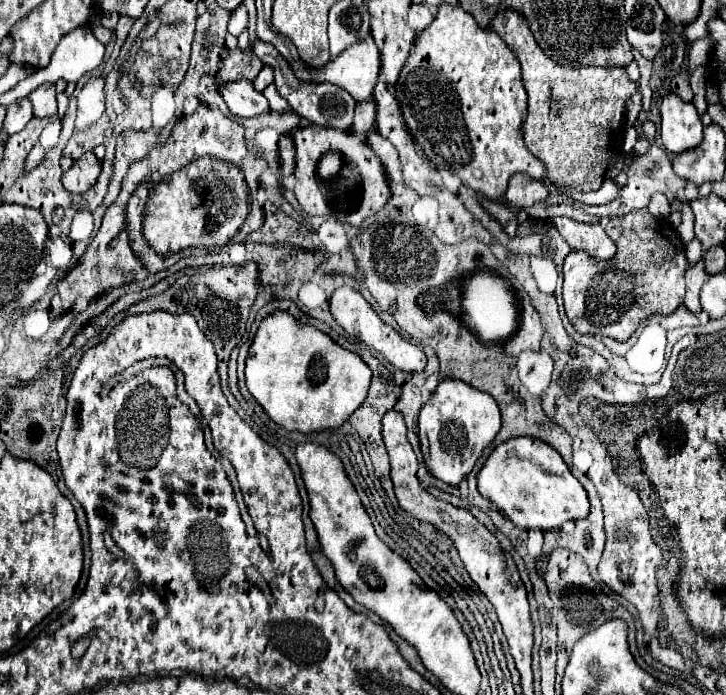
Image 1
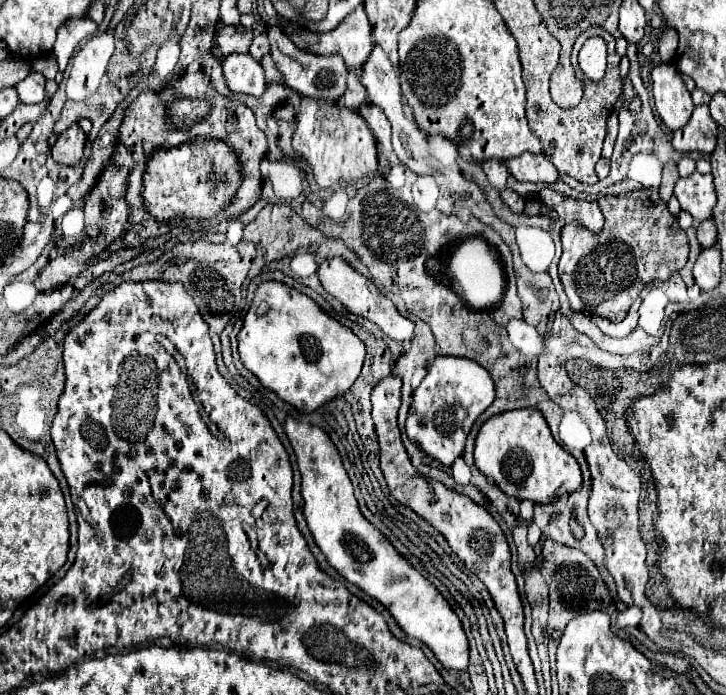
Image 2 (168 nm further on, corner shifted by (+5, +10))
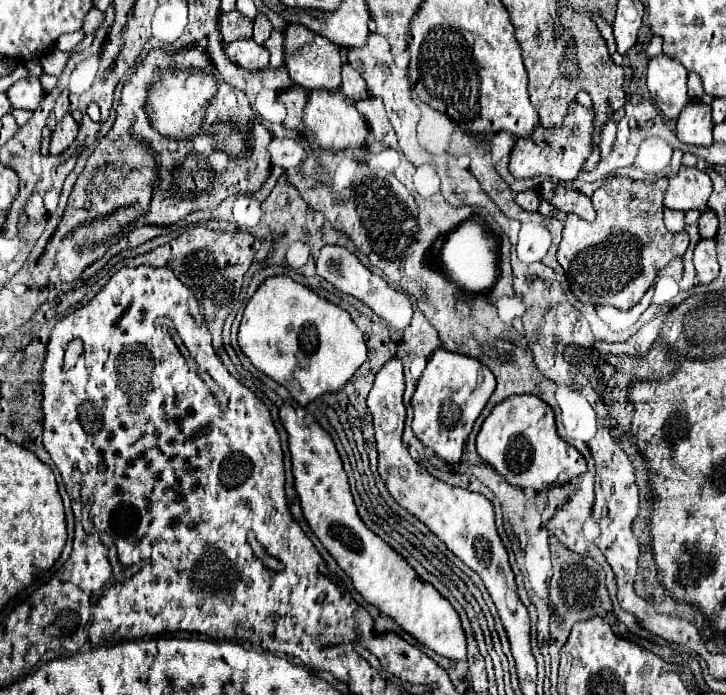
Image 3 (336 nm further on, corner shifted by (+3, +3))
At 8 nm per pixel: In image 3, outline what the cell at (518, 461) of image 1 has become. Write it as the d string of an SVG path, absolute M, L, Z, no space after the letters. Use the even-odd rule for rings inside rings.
M513 396L497 404L477 434L477 454L499 472L509 486L519 490L531 488L543 492L555 486L559 476L563 476L563 484L567 484L573 474L579 478L587 470L585 458L557 436L553 410L545 406L543 400L537 400L537 396Z

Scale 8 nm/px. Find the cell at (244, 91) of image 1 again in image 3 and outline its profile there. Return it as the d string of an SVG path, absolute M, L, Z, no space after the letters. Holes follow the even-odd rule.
M237 40L225 46L227 56L247 72L261 72L269 66L269 52L253 40Z

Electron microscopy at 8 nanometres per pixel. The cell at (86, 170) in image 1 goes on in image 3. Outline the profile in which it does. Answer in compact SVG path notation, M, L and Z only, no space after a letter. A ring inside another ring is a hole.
M67 114L55 128L53 136L51 136L51 154L53 156L59 156L63 150L71 148L75 138L77 138L77 130L79 130L79 124L73 120L71 114Z

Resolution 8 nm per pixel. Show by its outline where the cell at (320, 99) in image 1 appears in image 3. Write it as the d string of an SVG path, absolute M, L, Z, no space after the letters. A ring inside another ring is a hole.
M287 26L285 28L285 68L289 78L295 86L313 92L313 90L327 90L337 92L341 88L341 48L337 44L323 40L315 32L309 32L303 26Z

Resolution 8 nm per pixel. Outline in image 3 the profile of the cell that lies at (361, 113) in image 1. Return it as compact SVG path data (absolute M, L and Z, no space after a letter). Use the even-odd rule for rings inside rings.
M349 64L343 66L343 84L341 84L341 94L351 98L353 102L367 98L367 88L365 88L365 80L361 78L361 74L357 70L353 70Z

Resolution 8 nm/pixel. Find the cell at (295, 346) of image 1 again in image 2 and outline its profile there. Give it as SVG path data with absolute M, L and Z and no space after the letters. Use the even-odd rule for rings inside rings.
M279 281L257 287L237 339L243 365L299 413L315 411L345 393L365 359L365 343L351 329L329 317L309 295Z

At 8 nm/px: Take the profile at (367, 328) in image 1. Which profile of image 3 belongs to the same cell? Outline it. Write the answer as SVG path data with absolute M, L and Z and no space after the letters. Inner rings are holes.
M325 246L319 252L317 258L317 274L321 278L325 278L329 284L333 284L339 292L349 294L353 298L357 298L359 302L363 302L365 306L369 306L381 320L387 322L387 326L391 330L399 330L403 332L409 324L411 324L411 316L413 316L413 308L409 298L403 298L401 292L393 290L383 278L371 274L359 260L355 254L347 252L345 248L337 248L337 246Z

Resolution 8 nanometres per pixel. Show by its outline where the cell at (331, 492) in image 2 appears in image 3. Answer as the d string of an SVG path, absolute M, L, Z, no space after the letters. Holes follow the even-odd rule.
M283 404L279 418L289 434L295 490L301 500L303 516L325 550L353 580L355 590L435 654L449 660L467 660L465 632L453 606L429 582L419 580L405 558L401 558L379 536L373 536L373 532L365 528L357 514L347 474L331 436L315 422L311 414L299 418L295 408L289 404Z

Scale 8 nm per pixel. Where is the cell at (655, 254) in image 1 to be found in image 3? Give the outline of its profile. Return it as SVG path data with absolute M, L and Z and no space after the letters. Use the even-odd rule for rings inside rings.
M621 176L609 178L591 198L597 210L593 224L573 214L567 216L557 260L579 302L629 310L645 296L661 268L673 258L683 258L689 246L689 234L685 230L669 234L663 224L663 196L667 186L667 178L659 178L655 184Z

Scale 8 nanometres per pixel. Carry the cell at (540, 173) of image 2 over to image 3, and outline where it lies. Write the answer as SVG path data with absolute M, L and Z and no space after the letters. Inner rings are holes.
M577 102L569 106L569 116L565 116L563 128L545 130L537 126L537 132L529 140L517 140L511 152L509 170L515 178L533 178L545 176L555 182L571 182L577 178L581 164L589 156L591 148L591 128L593 128L593 108L583 108ZM553 136L553 144L551 144Z

